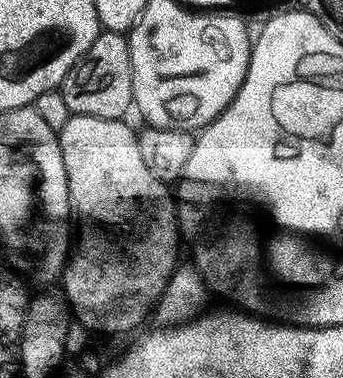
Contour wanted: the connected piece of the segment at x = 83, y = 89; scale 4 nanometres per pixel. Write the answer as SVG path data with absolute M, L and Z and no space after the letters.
M117 30L99 33L97 40L89 44L89 52L85 52L85 56L81 56L81 60L69 68L61 89L72 114L126 119L127 113L132 113L135 100L128 35Z

